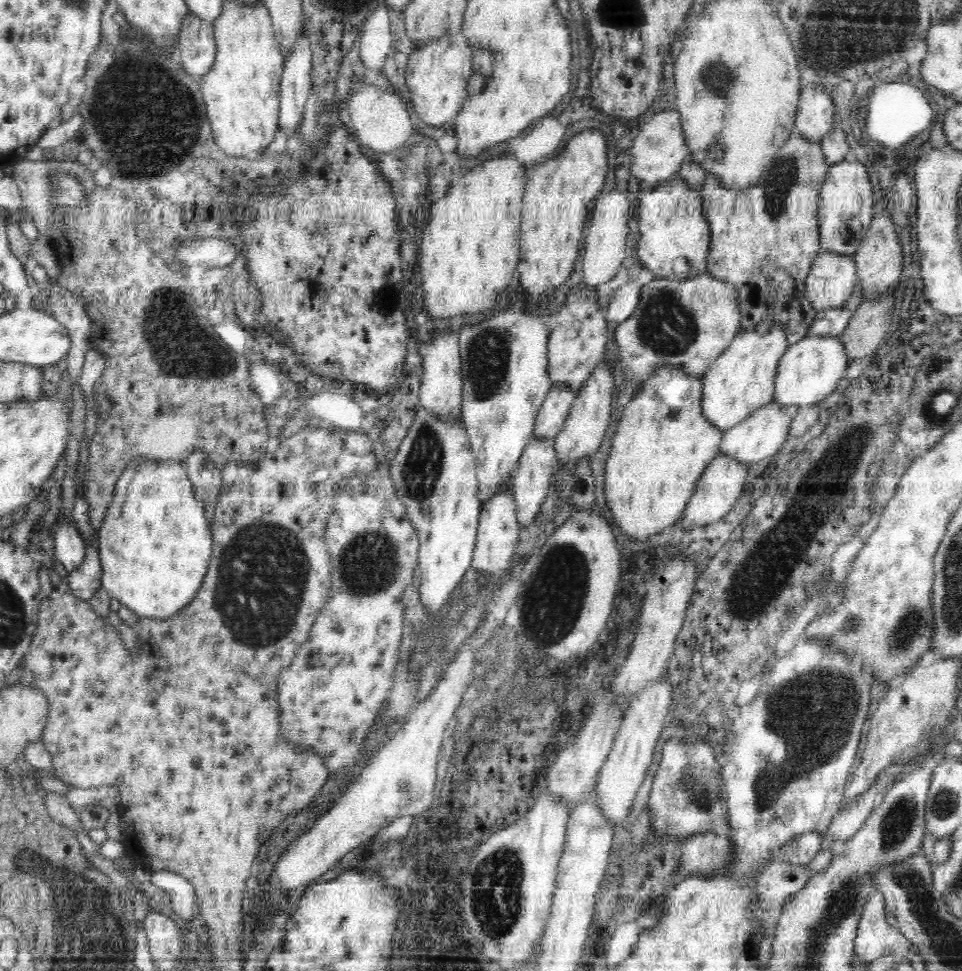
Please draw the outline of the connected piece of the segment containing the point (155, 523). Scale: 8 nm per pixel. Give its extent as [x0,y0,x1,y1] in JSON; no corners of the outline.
[96,457,212,620]

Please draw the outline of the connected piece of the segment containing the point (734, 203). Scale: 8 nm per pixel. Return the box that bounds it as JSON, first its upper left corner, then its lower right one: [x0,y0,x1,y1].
[698,131,828,344]

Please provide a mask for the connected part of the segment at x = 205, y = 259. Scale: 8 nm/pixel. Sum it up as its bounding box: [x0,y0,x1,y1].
[178,238,238,266]

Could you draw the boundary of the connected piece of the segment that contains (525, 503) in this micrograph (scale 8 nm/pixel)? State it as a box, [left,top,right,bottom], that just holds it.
[511,440,558,526]

